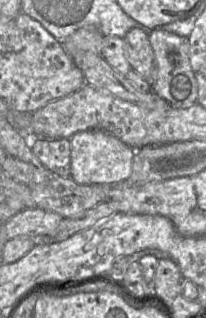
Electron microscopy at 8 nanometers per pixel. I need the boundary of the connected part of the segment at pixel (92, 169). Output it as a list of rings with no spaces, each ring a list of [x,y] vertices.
[[[103,130],[77,132],[70,139],[70,178],[82,185],[106,185],[126,181],[132,172],[136,152],[117,137]]]

